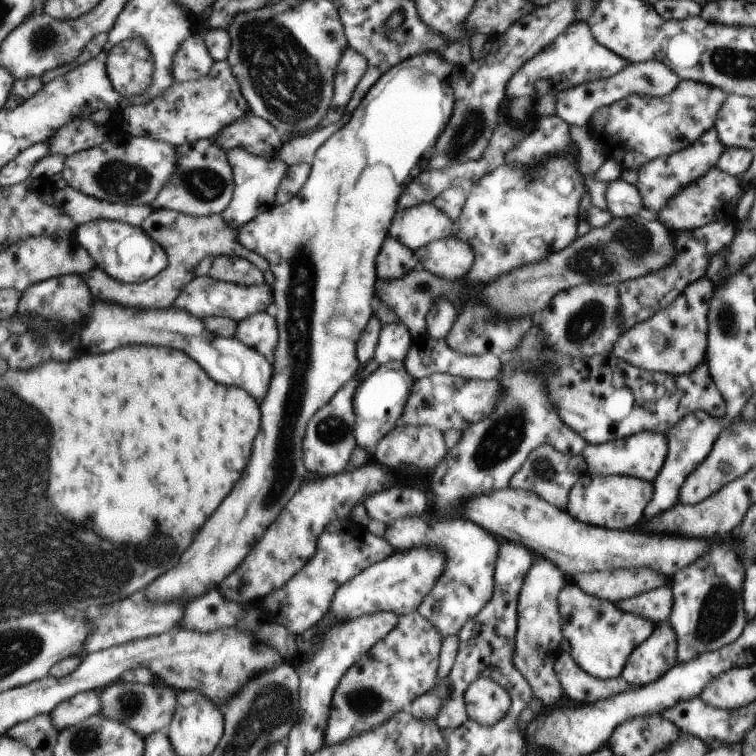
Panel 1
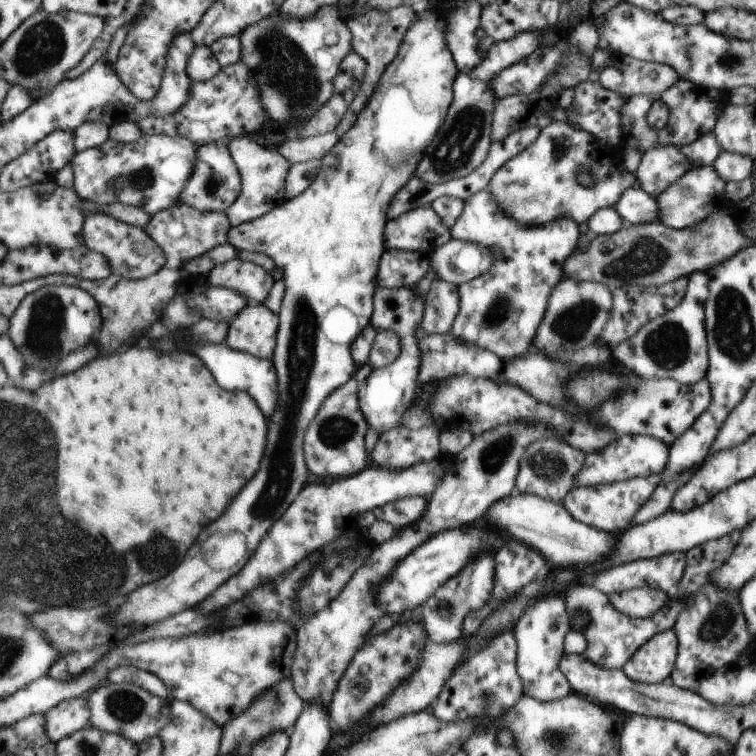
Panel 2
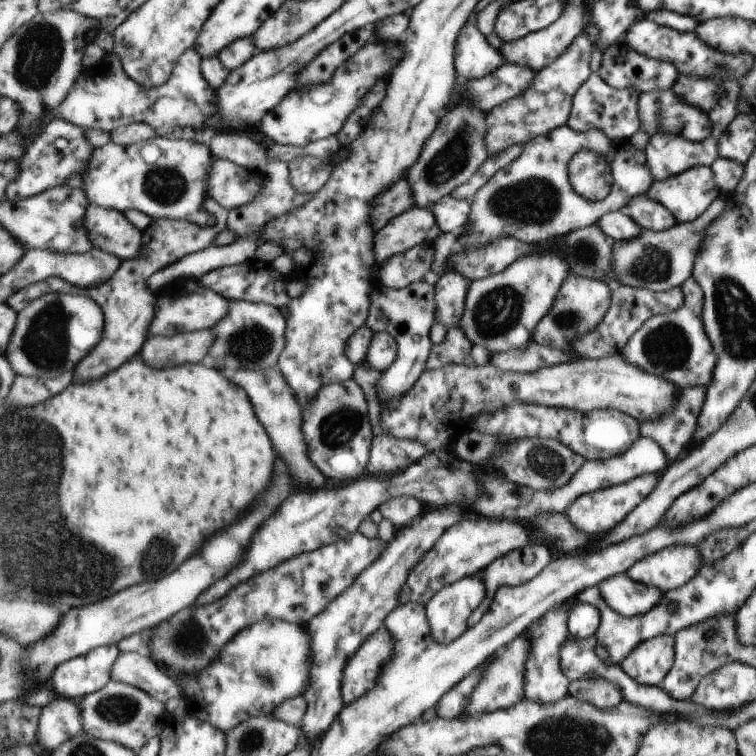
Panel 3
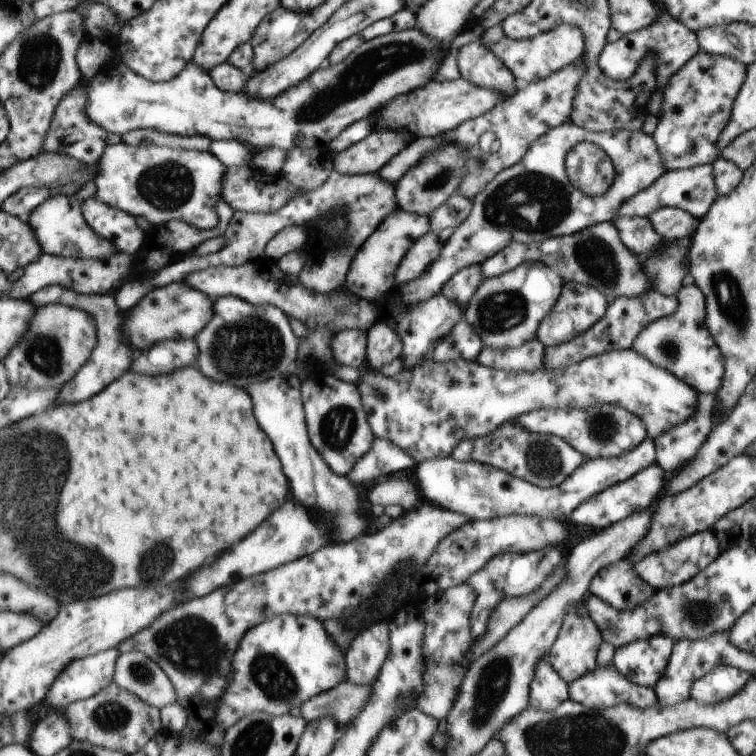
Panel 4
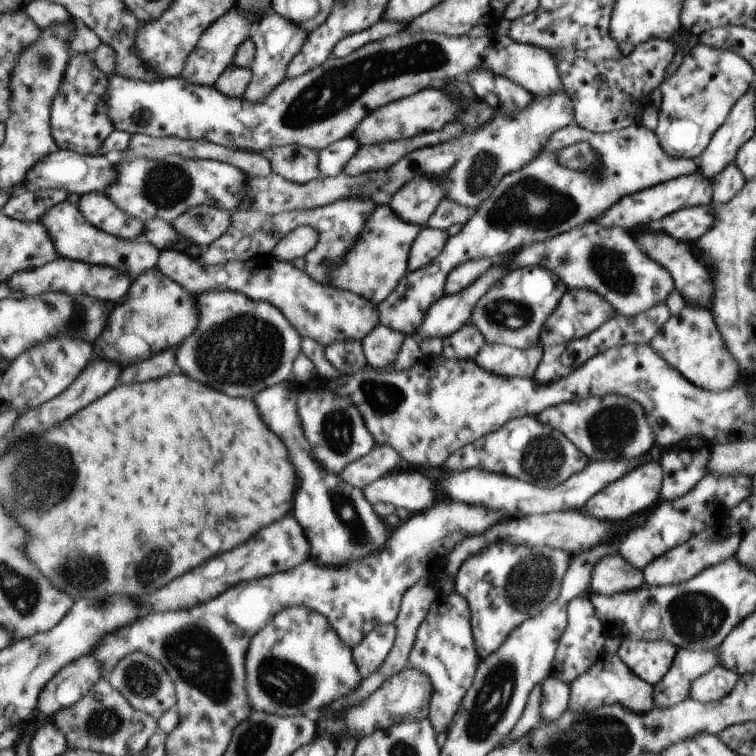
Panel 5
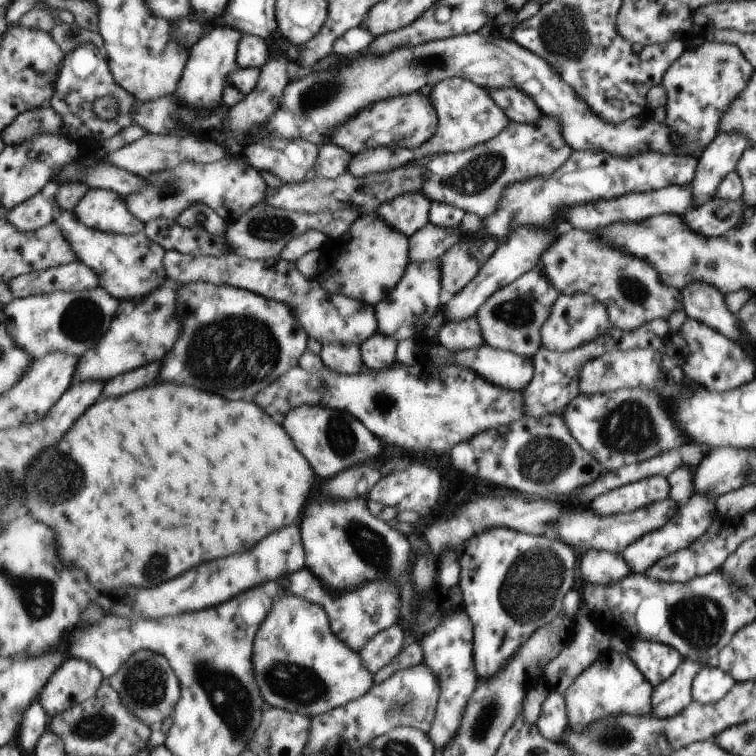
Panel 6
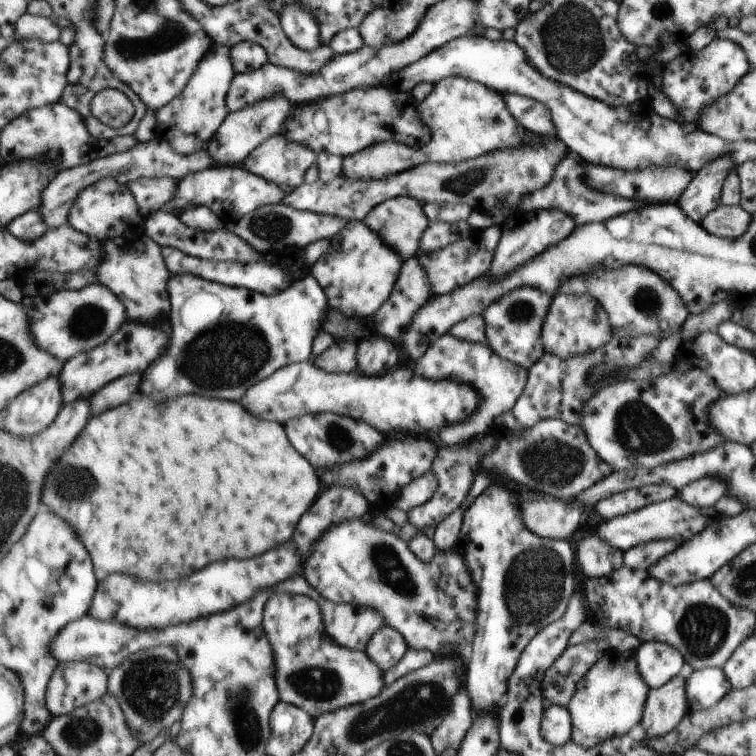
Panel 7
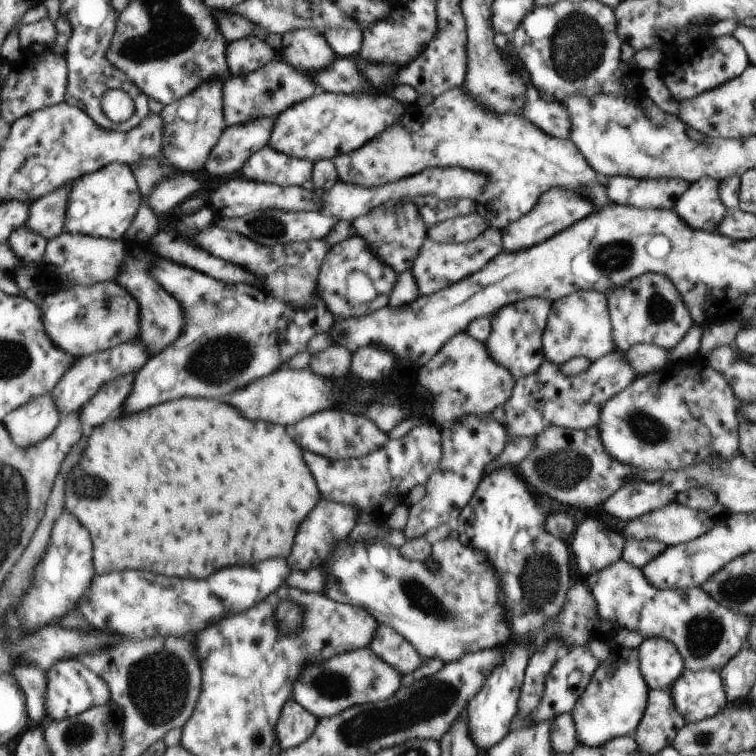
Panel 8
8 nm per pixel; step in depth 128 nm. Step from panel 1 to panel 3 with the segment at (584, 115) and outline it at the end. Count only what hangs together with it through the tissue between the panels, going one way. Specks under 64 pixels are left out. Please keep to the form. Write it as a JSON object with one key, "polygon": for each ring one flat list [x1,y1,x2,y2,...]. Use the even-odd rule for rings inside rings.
{"polygon":[[623,38,604,50,598,74,612,88,634,88,636,92,640,93,672,89,680,75,677,65,666,62,666,60,656,60,656,58,638,54,638,50,630,48]]}

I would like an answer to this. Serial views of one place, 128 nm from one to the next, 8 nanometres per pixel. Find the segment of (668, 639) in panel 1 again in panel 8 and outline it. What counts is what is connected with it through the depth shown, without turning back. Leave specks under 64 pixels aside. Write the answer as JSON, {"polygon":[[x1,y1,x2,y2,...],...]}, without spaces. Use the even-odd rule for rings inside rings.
{"polygon":[[650,637,638,647,642,676,652,690,672,688,685,672,685,658,673,641]]}

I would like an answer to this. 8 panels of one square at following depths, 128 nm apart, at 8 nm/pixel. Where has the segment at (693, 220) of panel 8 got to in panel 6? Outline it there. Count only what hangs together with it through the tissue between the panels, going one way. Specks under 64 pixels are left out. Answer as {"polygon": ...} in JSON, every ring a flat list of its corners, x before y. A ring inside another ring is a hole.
{"polygon":[[719,133,716,139,700,154,697,162,696,179,689,188,695,196,695,204,690,209,695,209,715,197,719,183,730,173,735,171,742,154,750,147,750,142,743,133]]}

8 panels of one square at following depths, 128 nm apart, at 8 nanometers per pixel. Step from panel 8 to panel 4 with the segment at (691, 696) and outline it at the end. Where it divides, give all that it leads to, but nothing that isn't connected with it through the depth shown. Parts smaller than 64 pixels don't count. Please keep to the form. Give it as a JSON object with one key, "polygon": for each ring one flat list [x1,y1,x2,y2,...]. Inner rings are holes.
{"polygon":[[733,666,715,668,693,684,692,698,700,704,722,703,741,692,750,678,752,673]]}

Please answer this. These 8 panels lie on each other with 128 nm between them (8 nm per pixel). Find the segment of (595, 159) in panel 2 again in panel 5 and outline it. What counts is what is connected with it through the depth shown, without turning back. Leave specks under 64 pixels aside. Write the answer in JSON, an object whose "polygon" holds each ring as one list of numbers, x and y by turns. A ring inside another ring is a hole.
{"polygon":[[576,122,566,125,562,130,554,132,550,140,546,142,546,148,524,168,518,172,511,172,502,178,501,182,494,187,493,195,478,210,475,210,465,222,464,228,454,236,448,238,442,252,426,266,422,266,407,274,400,280,397,288,390,293,390,296,377,305,380,313,380,322,386,328,393,328,396,332,414,336,414,332,422,326,426,320,426,312,430,310,445,295,445,283,449,273,454,271,462,263,478,258,490,258,496,260,498,256,515,252,517,249,537,243,538,240,545,241,560,232,568,232,572,228,578,228,590,220,596,220,604,210,614,206,626,195,634,195,637,192,645,191,647,188,656,187,657,184,665,183,667,180,694,174,699,170,698,161,692,158,672,157,661,147,657,133,644,127,642,124,629,126,622,130,605,133,593,133],[576,142,588,142,592,148,598,151,602,161,602,176,592,176,590,172,580,170,566,170,562,164,558,164,558,152,564,146,576,144]]}

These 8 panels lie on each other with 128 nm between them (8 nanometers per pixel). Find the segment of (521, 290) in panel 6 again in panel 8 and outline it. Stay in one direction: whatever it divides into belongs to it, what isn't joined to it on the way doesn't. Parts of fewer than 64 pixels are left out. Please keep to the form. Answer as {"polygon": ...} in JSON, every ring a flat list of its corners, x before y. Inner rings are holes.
{"polygon":[[542,297,525,298,520,302,502,307,491,317,490,336,485,342,488,354,496,364,506,368,515,381,536,374,538,368,544,363,542,332,546,328,552,303,550,299]]}

